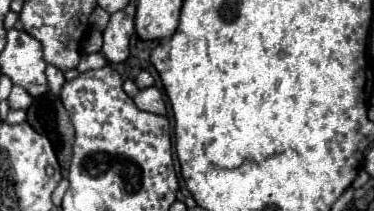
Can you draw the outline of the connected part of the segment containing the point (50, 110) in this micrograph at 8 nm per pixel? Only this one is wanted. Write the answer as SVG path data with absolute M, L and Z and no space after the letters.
M46 92L42 98L34 98L32 106L28 108L28 122L32 124L32 128L36 128L36 132L52 140L54 152L60 160L62 176L66 176L72 160L74 128L60 98L52 92Z

